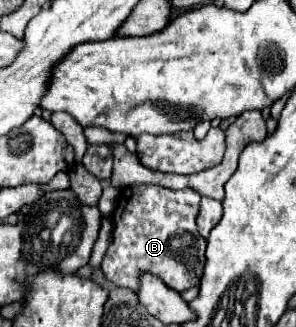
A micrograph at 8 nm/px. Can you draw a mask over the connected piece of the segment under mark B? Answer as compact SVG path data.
M136 185L122 189L112 215L112 243L102 261L106 279L134 291L138 287L138 275L152 271L174 291L196 287L206 261L206 239L198 233L196 225L200 199L200 193L190 187L166 189L158 185Z

